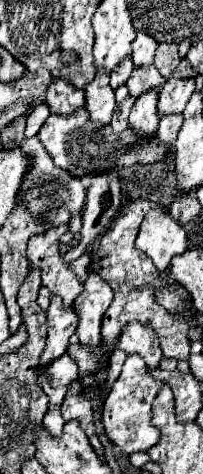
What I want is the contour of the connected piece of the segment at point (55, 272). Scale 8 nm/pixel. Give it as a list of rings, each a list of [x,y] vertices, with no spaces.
[[[61,223],[57,227],[49,227],[43,233],[35,233],[29,241],[27,257],[33,269],[41,269],[43,285],[53,295],[59,295],[65,307],[71,307],[83,291],[83,283],[75,277],[69,263],[65,263],[63,253],[59,249],[59,241],[67,231],[69,223]]]

